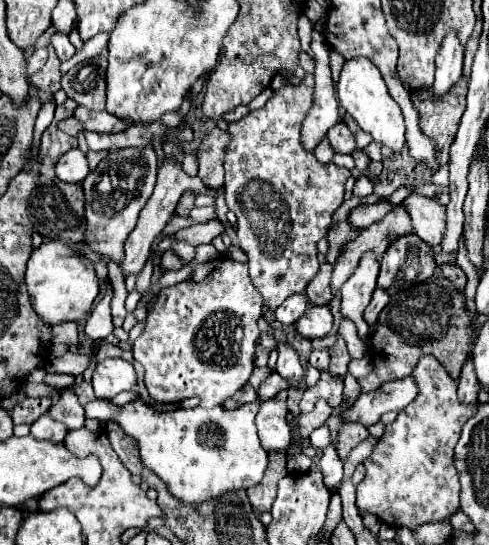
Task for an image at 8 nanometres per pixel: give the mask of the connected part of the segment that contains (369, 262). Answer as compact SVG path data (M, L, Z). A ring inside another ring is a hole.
M368 253L362 257L354 275L340 289L340 313L344 319L350 319L356 325L360 339L370 333L370 327L364 321L364 309L368 307L376 289L378 271L380 261L372 253Z

